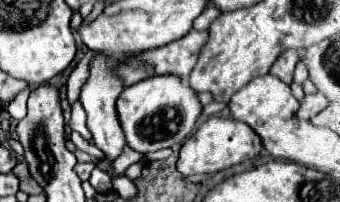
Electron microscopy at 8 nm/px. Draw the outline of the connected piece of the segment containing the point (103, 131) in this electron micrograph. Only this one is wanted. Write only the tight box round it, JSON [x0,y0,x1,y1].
[81,55,125,161]

